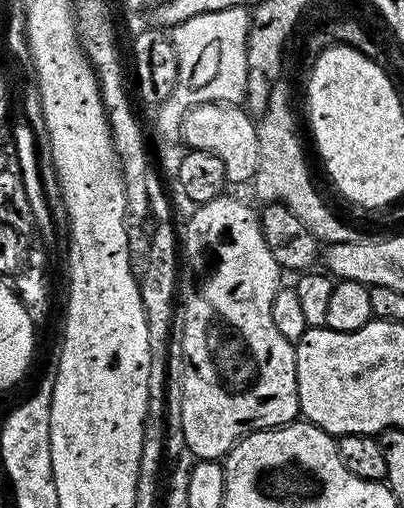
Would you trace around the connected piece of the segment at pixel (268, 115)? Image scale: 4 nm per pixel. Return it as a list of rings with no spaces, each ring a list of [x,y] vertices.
[[[275,91],[270,97],[268,107],[263,110],[256,121],[258,127],[258,146],[260,147],[260,159],[256,167],[256,175],[252,182],[254,193],[259,197],[259,202],[269,203],[275,201],[284,207],[288,207],[288,211],[292,211],[292,215],[296,215],[296,219],[300,219],[300,223],[304,223],[304,227],[308,227],[308,231],[314,237],[318,238],[322,243],[344,243],[345,241],[355,240],[356,233],[353,233],[328,206],[322,202],[322,197],[318,194],[318,189],[314,186],[314,181],[310,178],[310,169],[306,166],[306,157],[302,154],[302,145],[298,142],[298,137],[294,134],[294,113],[290,110],[290,101],[282,94],[282,91]]]

